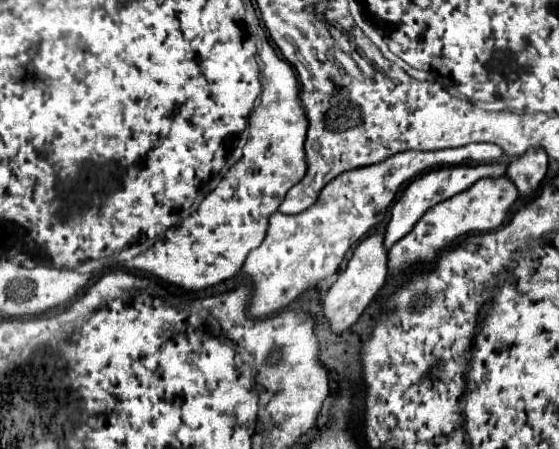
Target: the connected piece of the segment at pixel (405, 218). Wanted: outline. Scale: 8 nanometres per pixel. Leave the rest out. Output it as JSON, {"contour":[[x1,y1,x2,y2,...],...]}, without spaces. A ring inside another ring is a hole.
{"contour":[[481,163,481,165,475,165,475,167,467,167,467,165,463,165,463,167,439,167,439,169,433,169,433,171,419,175,417,179,413,179,409,183,409,187,403,191,403,195,399,197,399,201,391,209,391,221,389,221,387,231,385,231,385,247,389,249,395,241,405,237,413,229,417,219,427,209,431,209,433,205,469,189,475,181,479,181,483,177,501,177,501,175,505,175,505,171,507,171,505,163,489,163,489,165]]}

